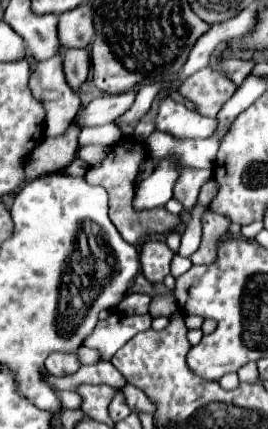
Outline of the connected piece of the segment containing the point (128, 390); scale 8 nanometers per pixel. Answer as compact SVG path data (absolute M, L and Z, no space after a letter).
M126 383L122 389L120 389L126 397L126 403L132 411L148 411L148 413L154 413L154 405L150 403L150 399L144 395L144 391L140 391L138 387Z

